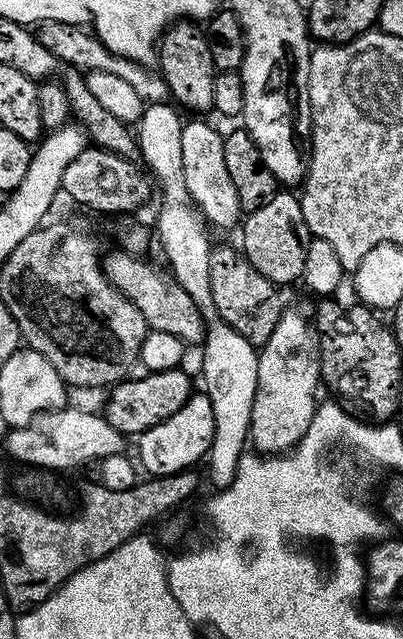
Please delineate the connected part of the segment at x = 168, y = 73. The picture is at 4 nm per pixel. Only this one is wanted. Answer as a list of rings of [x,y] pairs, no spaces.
[[[195,22],[173,23],[160,36],[158,71],[167,81],[171,98],[183,110],[188,109],[192,111],[190,113],[204,115],[204,112],[214,109],[214,81],[218,72],[214,60],[210,58],[210,45],[206,45],[203,30]]]

